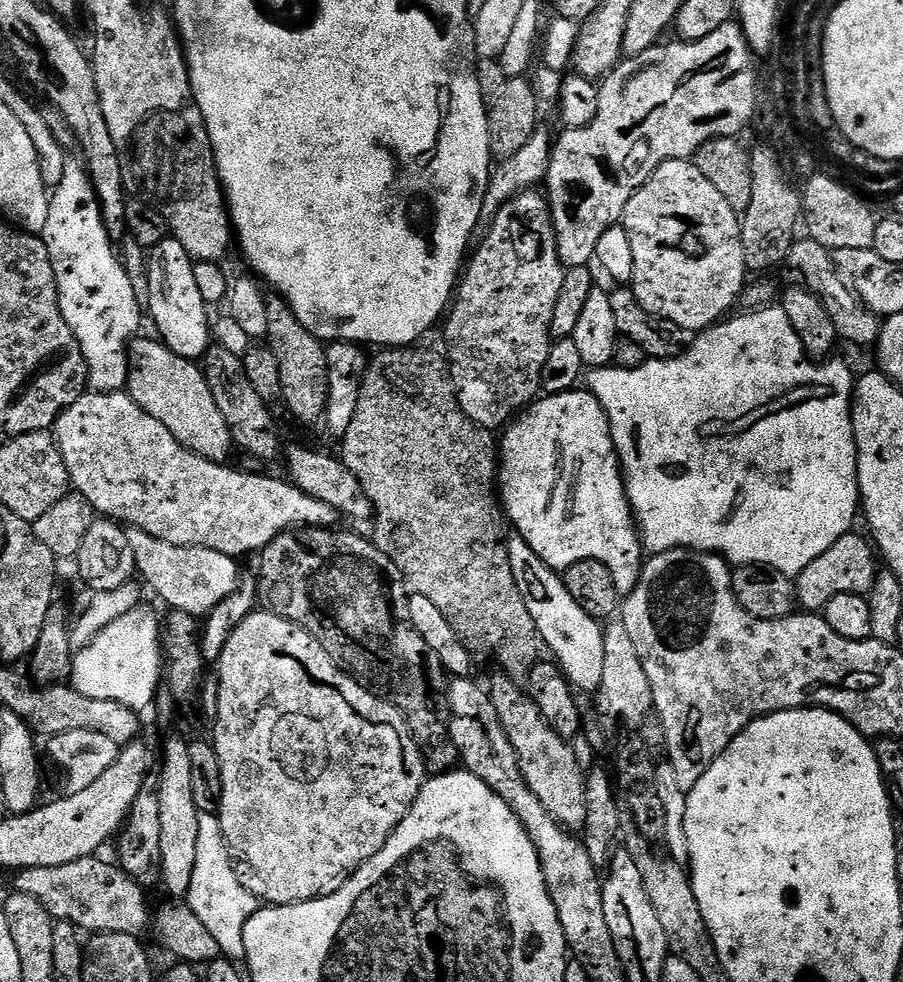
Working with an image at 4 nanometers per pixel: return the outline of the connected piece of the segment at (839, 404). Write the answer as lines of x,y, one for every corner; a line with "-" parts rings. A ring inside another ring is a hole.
769,306
759,310
748,310
743,313
745,316
733,315
731,318
725,319
723,322
714,324
710,328
705,328
703,332
695,337
696,340
687,345
680,355
670,358
669,360
653,360
645,359
642,366
638,366
634,370
626,370
609,366
606,368
593,368
587,373
586,388
594,394
594,398
598,398
598,402
602,406
602,410
606,410
606,418
610,422
610,430
614,438
614,446
616,453
620,459
620,467
624,477
624,489
628,495
628,501
632,507
632,514
636,518
636,523
640,530
640,543
644,546
645,553
655,554
658,552
668,552
671,548
691,548
697,552
714,552
718,556
723,556
732,566
743,566
745,564
755,564
766,568
773,568
782,574
790,577
797,577
802,570
806,570
806,566
810,566
810,562
814,562
814,558
818,558
818,554
826,554
826,550
830,550
830,546
834,546
834,542
838,542
838,538
842,538
848,532
853,531
856,516
858,520
858,509
861,507
860,487
858,486
858,458
856,457
856,439
854,438
854,426
852,425
852,393
854,391
854,375
848,369
848,364
844,360
836,360
837,358
828,358
823,362
817,362
815,359
809,358
804,353
802,342
798,342
798,334
794,334
794,326
790,326
790,318
784,313
783,307

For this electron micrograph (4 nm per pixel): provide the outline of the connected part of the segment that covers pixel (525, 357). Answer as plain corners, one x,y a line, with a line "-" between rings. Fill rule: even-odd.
529,190
510,198
487,228
484,241
475,245
459,277
442,329
448,343
446,359
456,382
456,397
466,418
483,428
497,430
503,429
541,395
542,366
546,366
546,354
550,354
554,343
550,322
566,269
560,262
552,211
548,209
548,198
543,191

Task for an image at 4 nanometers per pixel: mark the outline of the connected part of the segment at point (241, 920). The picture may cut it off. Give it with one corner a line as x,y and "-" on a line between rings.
201,813
197,861
194,862
194,873
186,903
218,942
221,953
227,959
240,960
245,954
245,924
259,911
260,900
239,882
235,863
232,864
231,859
233,860
231,851
221,834
219,817
215,813

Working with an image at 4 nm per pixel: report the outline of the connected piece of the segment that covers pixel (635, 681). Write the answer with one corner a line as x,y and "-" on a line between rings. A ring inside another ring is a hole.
616,618
603,625
604,641
602,654
602,682
595,693
596,706
608,720
617,720
620,724
639,726
654,712
654,690
650,686
650,678
646,678
645,667
638,658
637,649
626,631
623,619

